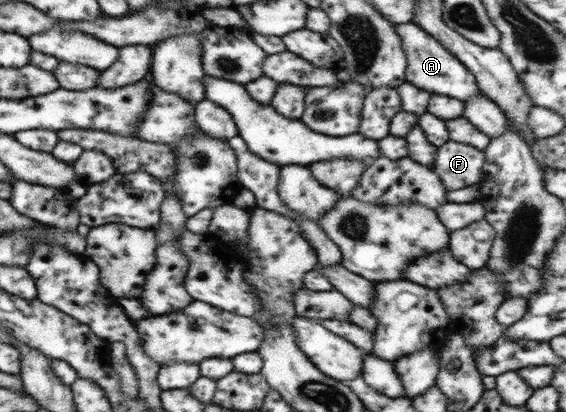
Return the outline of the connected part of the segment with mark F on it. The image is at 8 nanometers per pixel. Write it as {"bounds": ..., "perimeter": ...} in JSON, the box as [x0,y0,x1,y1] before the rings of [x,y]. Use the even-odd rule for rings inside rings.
{"bounds":[432,140,484,192],"perimeter":[[[449,140],[437,147],[432,170],[439,176],[449,192],[479,184],[482,180],[484,161],[483,150]]]}

